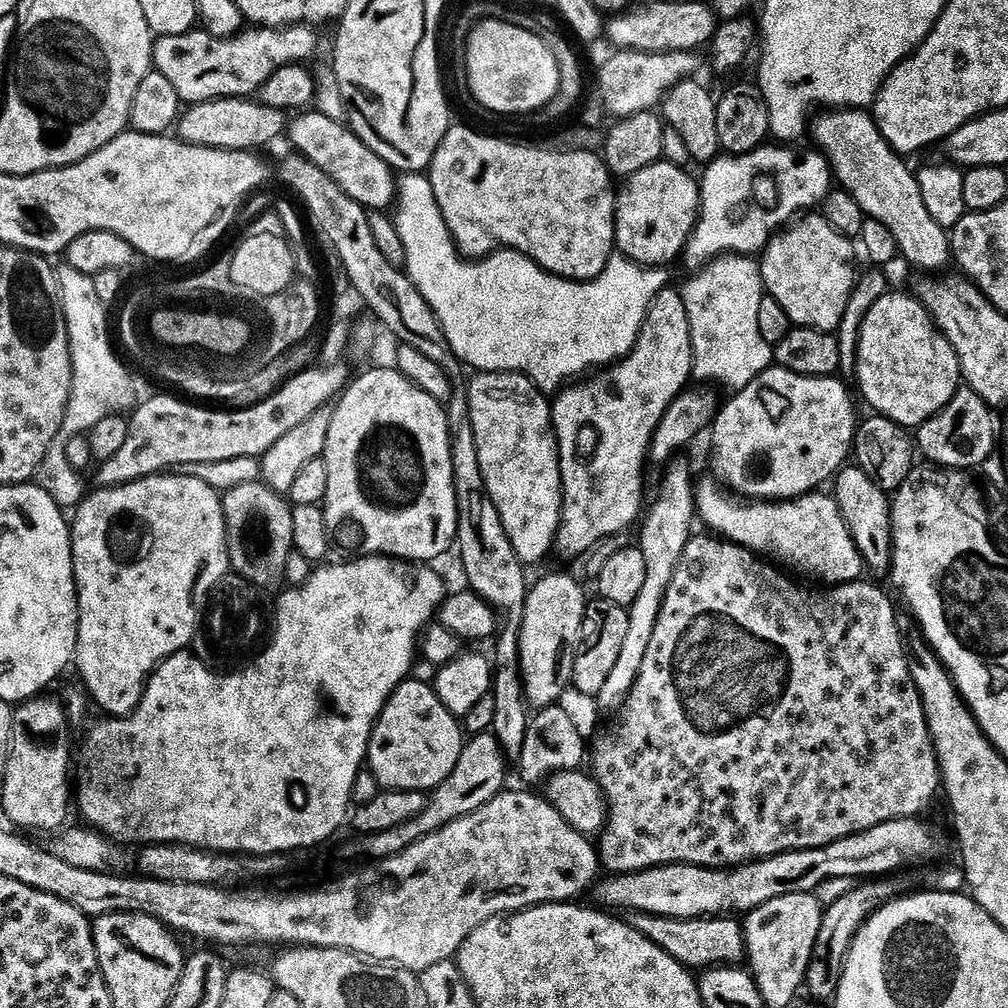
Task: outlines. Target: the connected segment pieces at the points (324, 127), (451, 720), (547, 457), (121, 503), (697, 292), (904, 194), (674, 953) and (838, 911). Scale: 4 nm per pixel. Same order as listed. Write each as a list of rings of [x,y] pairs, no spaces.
[[[317,110],[295,116],[289,123],[286,136],[301,157],[328,174],[344,193],[354,198],[354,202],[361,204],[365,210],[384,212],[395,205],[397,173],[389,164],[382,162],[382,158],[378,158],[378,154],[374,154],[374,150],[370,150],[358,134],[354,134],[345,123],[332,120]]]
[[[409,678],[392,692],[382,714],[376,719],[368,743],[367,767],[376,775],[381,789],[414,790],[431,793],[458,766],[466,743],[461,721],[442,704],[433,685]]]
[[[481,372],[473,375],[468,385],[468,409],[470,410],[470,422],[474,426],[474,442],[478,442],[478,462],[482,466],[482,478],[486,482],[486,490],[494,502],[494,506],[498,506],[502,526],[506,526],[506,534],[510,538],[518,558],[525,566],[532,566],[532,564],[538,563],[539,560],[546,559],[548,551],[553,551],[558,526],[560,525],[562,502],[564,501],[562,474],[560,473],[560,451],[556,441],[556,431],[552,429],[552,405],[549,397],[545,393],[539,392],[534,386],[534,382],[530,382],[530,378],[526,378],[517,372]]]
[[[161,474],[97,489],[85,495],[70,520],[76,600],[80,604],[74,668],[80,671],[79,683],[104,711],[101,713],[119,718],[136,709],[149,676],[160,663],[185,651],[195,638],[200,615],[205,615],[214,589],[230,572],[228,535],[221,493],[198,478]]]
[[[739,254],[718,256],[714,260],[709,260],[703,268],[689,276],[692,277],[689,278],[688,285],[683,285],[682,291],[684,294],[684,301],[686,302],[686,314],[690,318],[690,338],[692,339],[692,358],[694,361],[692,365],[692,375],[697,381],[707,382],[712,386],[721,384],[724,388],[732,388],[731,390],[745,388],[747,384],[754,382],[754,378],[758,378],[758,374],[762,374],[766,369],[773,367],[774,364],[773,345],[768,344],[766,338],[762,338],[762,334],[758,330],[758,305],[762,303],[762,298],[766,294],[764,291],[764,279],[760,273],[759,263],[757,263],[752,256],[741,256]]]
[[[855,108],[824,110],[813,117],[810,136],[811,132],[813,145],[827,158],[839,187],[850,193],[867,219],[889,228],[901,257],[905,256],[916,268],[925,268],[928,274],[939,273],[939,268],[950,264],[949,233],[930,216],[915,173],[886,142],[871,113]]]
[[[628,912],[626,923],[638,934],[650,938],[654,946],[666,950],[670,958],[674,958],[689,970],[707,970],[717,966],[740,966],[748,955],[744,925],[739,919],[729,918],[721,914],[715,916],[699,916],[698,918],[666,918],[658,914],[645,912]]]
[[[882,878],[861,883],[845,896],[840,897],[834,905],[825,907],[822,927],[818,932],[805,980],[806,992],[809,992],[814,999],[831,1001],[835,997],[837,988],[841,984],[845,958],[852,948],[858,930],[881,905],[888,903],[897,895],[898,889],[889,880],[891,879]]]

